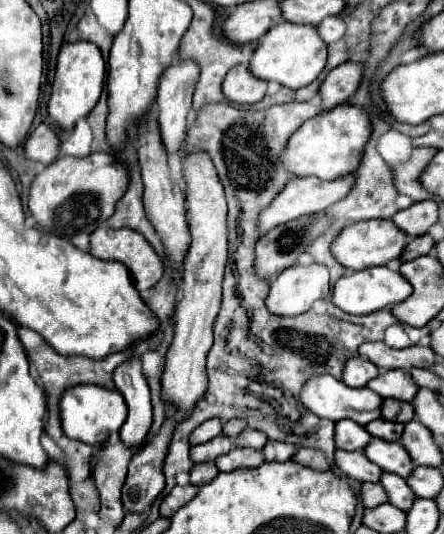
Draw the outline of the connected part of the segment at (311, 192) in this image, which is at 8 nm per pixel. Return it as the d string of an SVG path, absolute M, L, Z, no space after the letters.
M354 172L346 174L346 176L340 176L336 180L330 180L330 182L324 182L320 178L312 178L312 176L306 176L306 178L294 178L288 182L288 186L272 200L272 204L262 210L260 214L260 236L264 232L268 232L270 228L278 226L278 224L284 224L284 222L290 222L292 218L300 218L304 214L314 214L314 212L324 212L326 208L330 208L334 202L338 202L340 198L344 198L344 194L348 194L348 190L352 190L352 182L356 180Z

